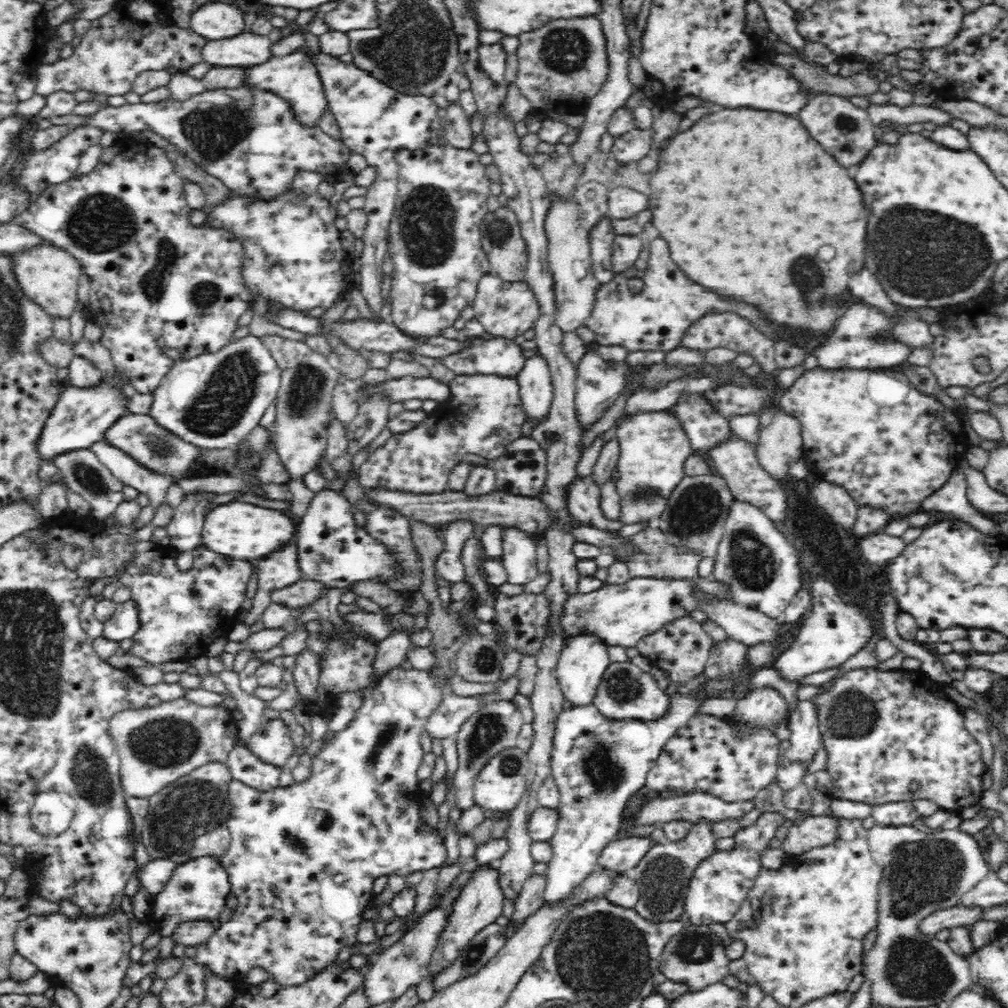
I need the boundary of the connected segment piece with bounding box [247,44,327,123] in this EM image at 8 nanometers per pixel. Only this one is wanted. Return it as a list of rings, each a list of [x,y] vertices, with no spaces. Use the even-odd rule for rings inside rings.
[[[302,44],[298,50],[280,56],[280,58],[268,58],[263,64],[254,66],[254,74],[249,74],[247,81],[261,88],[275,90],[281,96],[287,97],[294,105],[299,118],[304,123],[317,123],[320,110],[327,105],[323,83],[315,64],[316,52],[310,52],[308,44]]]

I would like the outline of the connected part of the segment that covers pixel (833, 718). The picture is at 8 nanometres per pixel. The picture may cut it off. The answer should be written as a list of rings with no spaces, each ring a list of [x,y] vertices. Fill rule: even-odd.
[[[855,668],[846,669],[840,676],[837,676],[826,685],[818,686],[814,696],[810,696],[810,703],[813,707],[818,730],[821,732],[821,739],[824,750],[826,750],[826,770],[831,778],[831,793],[836,799],[852,800],[854,802],[865,802],[874,804],[888,801],[914,801],[921,798],[930,798],[938,803],[942,809],[951,812],[958,812],[962,807],[973,805],[981,798],[984,791],[981,785],[981,775],[984,774],[984,764],[980,757],[980,745],[974,736],[964,726],[964,709],[947,697],[943,686],[933,681],[922,669],[917,671],[905,669],[878,670],[876,668]],[[910,782],[918,782],[920,789],[912,792]]]

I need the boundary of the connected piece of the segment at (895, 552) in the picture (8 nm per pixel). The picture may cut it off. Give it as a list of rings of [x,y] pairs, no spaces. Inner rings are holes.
[[[883,530],[866,533],[858,538],[861,556],[868,564],[888,566],[904,551],[904,541]]]

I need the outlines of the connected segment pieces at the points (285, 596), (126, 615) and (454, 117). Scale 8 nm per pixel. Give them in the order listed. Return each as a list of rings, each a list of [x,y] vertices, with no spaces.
[[[299,579],[288,586],[272,592],[272,601],[286,605],[288,609],[301,609],[322,596],[323,588],[312,580]]]
[[[131,600],[117,603],[108,620],[102,622],[102,636],[113,641],[131,638],[138,629],[136,606]]]
[[[458,103],[448,106],[446,110],[448,114],[443,120],[442,137],[453,148],[470,151],[474,138],[470,127],[469,114]]]

